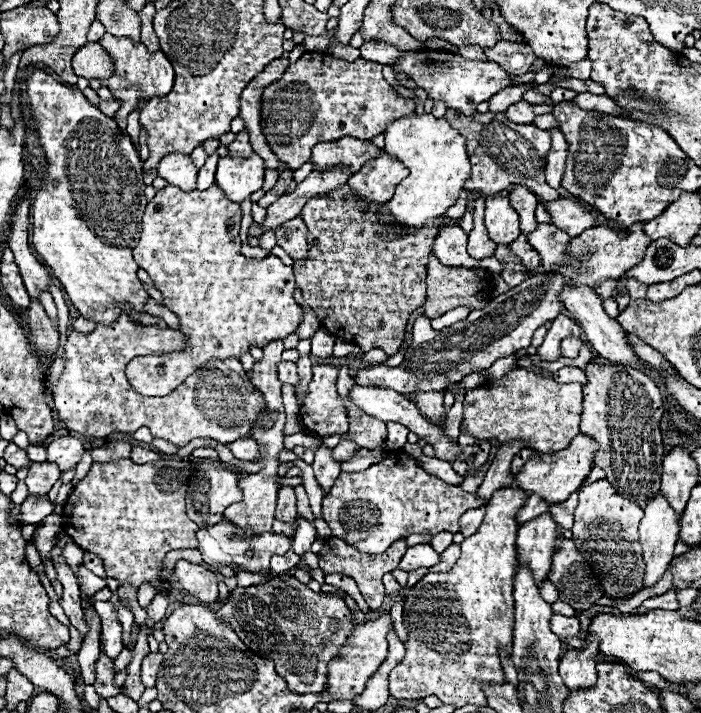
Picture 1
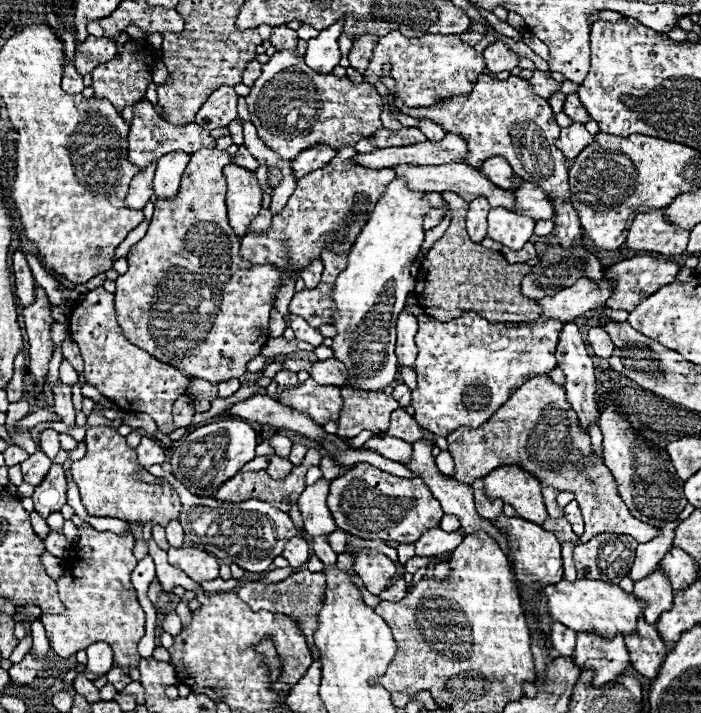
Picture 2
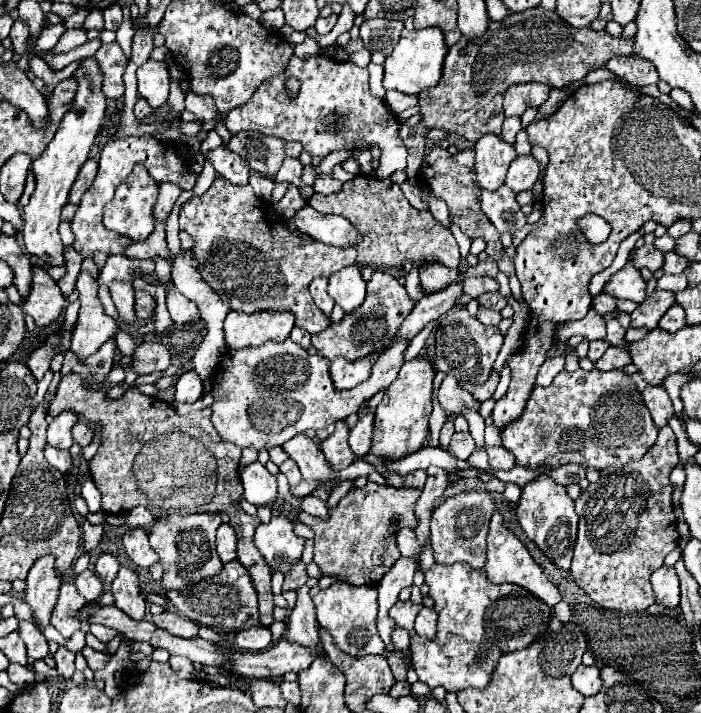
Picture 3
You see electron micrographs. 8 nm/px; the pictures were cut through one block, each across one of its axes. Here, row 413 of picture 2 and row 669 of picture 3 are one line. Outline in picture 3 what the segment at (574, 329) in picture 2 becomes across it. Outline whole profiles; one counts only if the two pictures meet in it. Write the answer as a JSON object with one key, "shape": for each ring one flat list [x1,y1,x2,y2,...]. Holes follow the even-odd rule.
{"shape":[[578,666,576,672,572,674,572,686,582,692,584,696,594,696,598,694,602,680,600,680,600,670,596,666]]}

